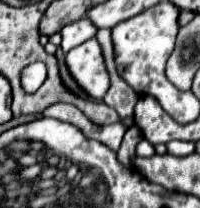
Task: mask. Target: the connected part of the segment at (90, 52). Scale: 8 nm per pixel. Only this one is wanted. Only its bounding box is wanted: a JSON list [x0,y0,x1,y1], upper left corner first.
[65,38,109,100]

